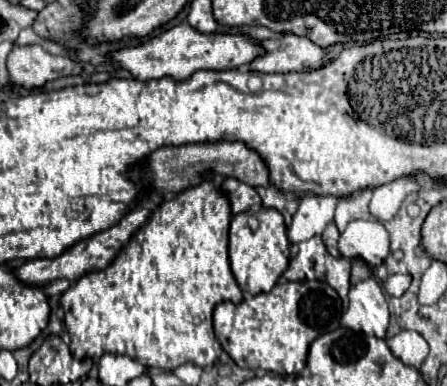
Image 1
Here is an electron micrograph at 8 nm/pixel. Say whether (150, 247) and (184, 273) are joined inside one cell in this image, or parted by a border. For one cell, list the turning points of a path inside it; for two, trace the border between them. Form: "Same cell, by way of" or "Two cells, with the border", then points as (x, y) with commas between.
Same cell, by way of (164, 264)

